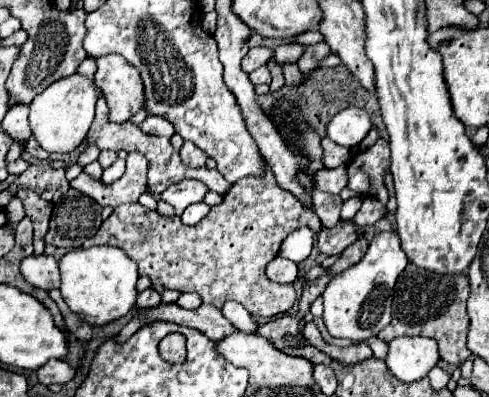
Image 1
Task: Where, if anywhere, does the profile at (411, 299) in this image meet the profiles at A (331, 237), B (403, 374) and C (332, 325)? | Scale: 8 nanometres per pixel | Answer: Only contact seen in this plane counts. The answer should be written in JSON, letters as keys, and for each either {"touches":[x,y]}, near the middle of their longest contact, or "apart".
{"A":"apart","B":{"touches":[420,335]},"C":{"touches":[393,300]}}

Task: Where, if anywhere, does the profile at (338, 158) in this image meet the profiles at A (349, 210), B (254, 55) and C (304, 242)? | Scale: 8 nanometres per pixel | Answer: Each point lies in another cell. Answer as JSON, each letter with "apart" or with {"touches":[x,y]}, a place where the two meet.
{"A":"apart","B":"apart","C":"apart"}

